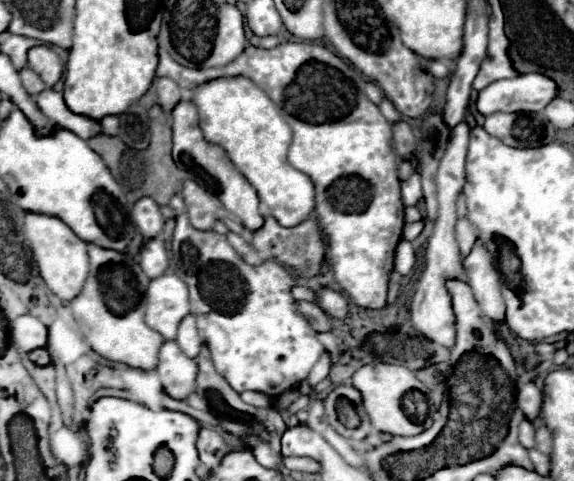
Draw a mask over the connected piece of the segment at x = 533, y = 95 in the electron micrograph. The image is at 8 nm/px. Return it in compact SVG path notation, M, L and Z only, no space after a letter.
M520 74L480 90L476 108L484 116L492 112L540 112L558 92L558 84L544 74Z

